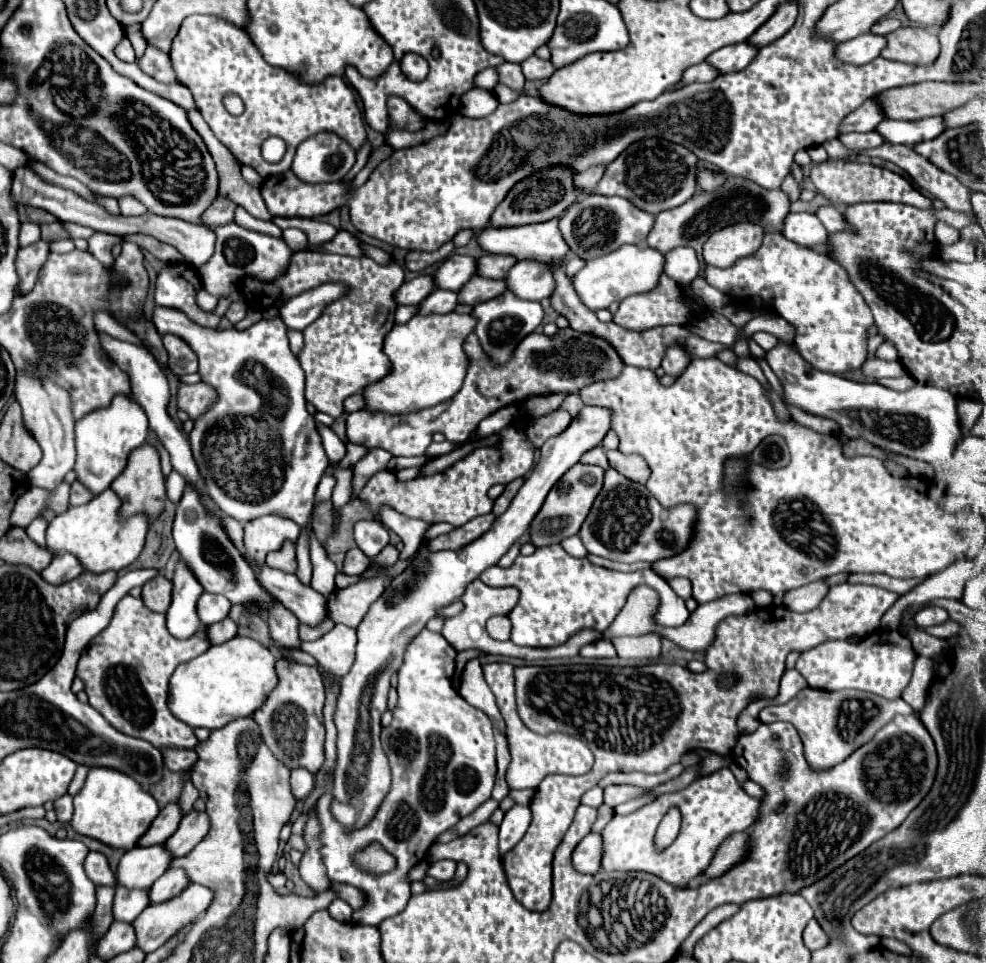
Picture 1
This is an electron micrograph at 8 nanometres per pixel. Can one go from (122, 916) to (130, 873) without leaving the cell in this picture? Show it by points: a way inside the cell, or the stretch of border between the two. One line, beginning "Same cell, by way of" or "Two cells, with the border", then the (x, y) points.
Two cells, with the border (116, 885), (122, 886), (123, 888), (129, 890), (141, 889), (144, 891), (148, 891)

